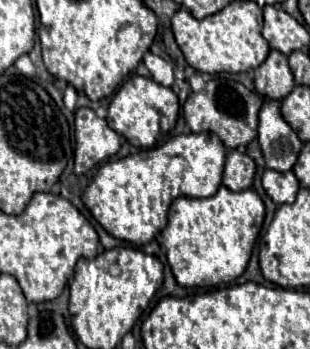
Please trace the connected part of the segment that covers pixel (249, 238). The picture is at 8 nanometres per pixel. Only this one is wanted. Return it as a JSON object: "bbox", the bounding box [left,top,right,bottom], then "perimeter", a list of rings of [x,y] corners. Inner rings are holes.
{"bbox":[162,186,264,288],"perimeter":[[[220,186],[220,190],[210,198],[176,198],[170,206],[168,226],[162,230],[162,250],[168,258],[176,282],[184,288],[194,286],[208,288],[236,280],[246,270],[262,222],[264,222],[264,202],[254,190],[230,192],[228,188]]]}

